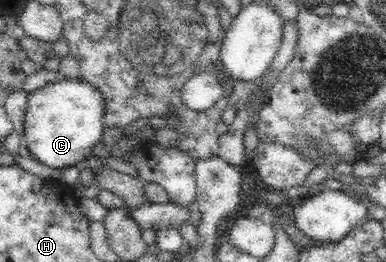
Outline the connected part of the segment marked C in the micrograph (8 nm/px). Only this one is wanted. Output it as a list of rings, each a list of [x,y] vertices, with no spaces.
[[[60,74],[54,82],[29,93],[22,142],[30,150],[31,158],[60,170],[88,160],[93,155],[94,147],[103,140],[104,106],[104,95],[94,85]]]

